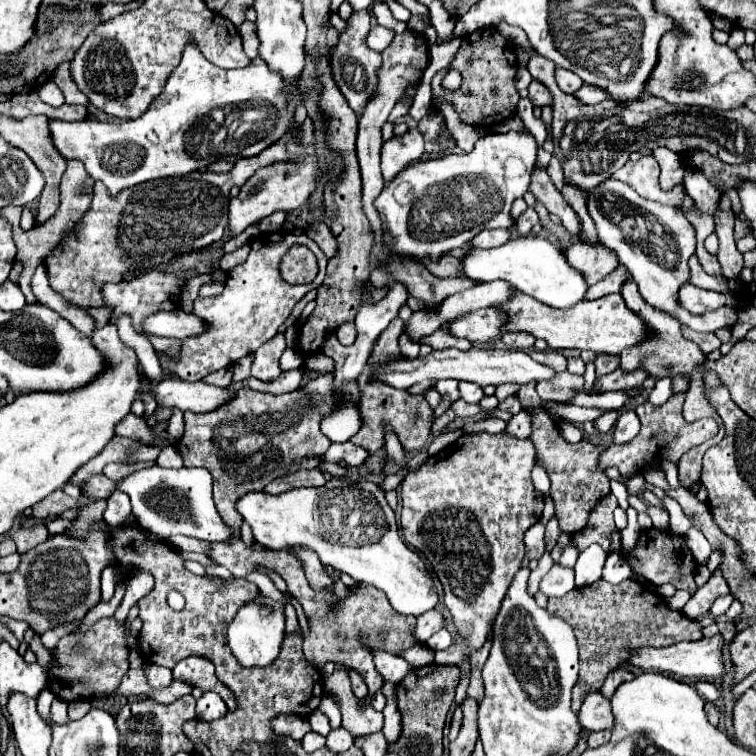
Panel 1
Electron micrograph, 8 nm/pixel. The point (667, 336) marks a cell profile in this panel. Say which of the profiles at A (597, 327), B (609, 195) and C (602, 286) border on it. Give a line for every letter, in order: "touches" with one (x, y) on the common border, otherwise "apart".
A: touches (639, 318)
B: touches (651, 305)
C: touches (623, 284)

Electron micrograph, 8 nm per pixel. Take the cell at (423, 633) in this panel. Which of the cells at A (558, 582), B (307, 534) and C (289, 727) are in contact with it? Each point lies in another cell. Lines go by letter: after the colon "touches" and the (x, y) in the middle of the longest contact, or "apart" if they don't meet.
A: apart
B: touches (424, 612)
C: apart

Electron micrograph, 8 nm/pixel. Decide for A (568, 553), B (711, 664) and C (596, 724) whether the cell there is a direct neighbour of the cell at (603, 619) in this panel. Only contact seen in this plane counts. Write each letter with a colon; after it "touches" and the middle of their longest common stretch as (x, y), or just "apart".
A: apart
B: touches (661, 647)
C: touches (583, 699)

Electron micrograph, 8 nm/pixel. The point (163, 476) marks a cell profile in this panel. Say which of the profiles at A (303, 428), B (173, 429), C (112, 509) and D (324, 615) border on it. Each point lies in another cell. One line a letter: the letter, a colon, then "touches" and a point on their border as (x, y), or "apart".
A: touches (212, 497)
B: apart
C: touches (129, 497)
D: touches (221, 542)

